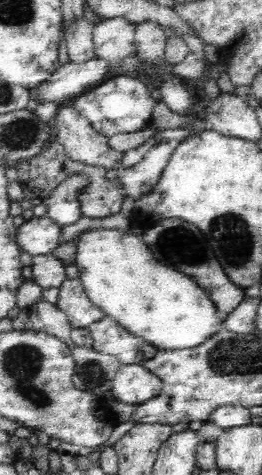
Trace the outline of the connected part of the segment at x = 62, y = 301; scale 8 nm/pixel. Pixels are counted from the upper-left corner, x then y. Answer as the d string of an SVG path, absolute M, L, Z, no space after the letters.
M81 278L64 279L59 288L56 307L67 316L72 328L87 328L104 316L90 300Z

